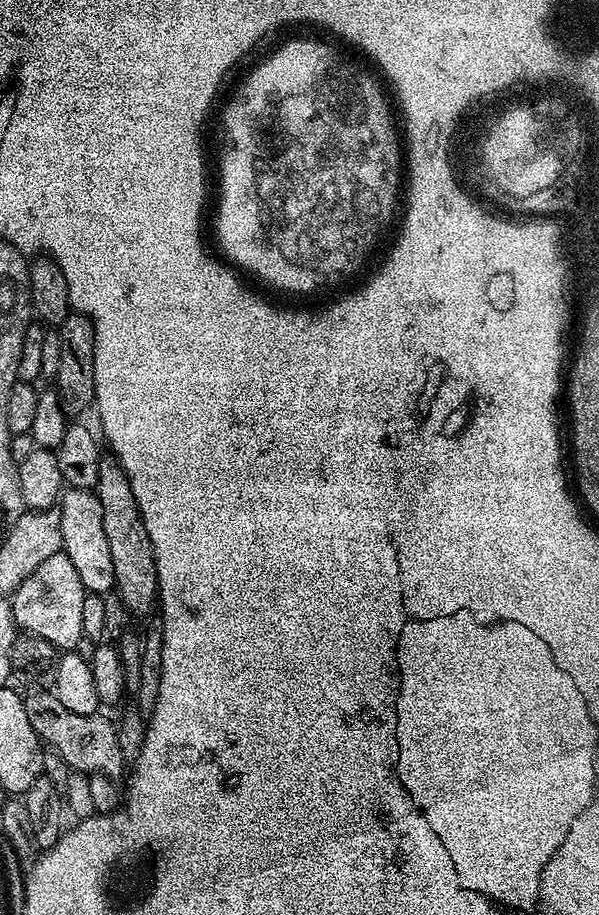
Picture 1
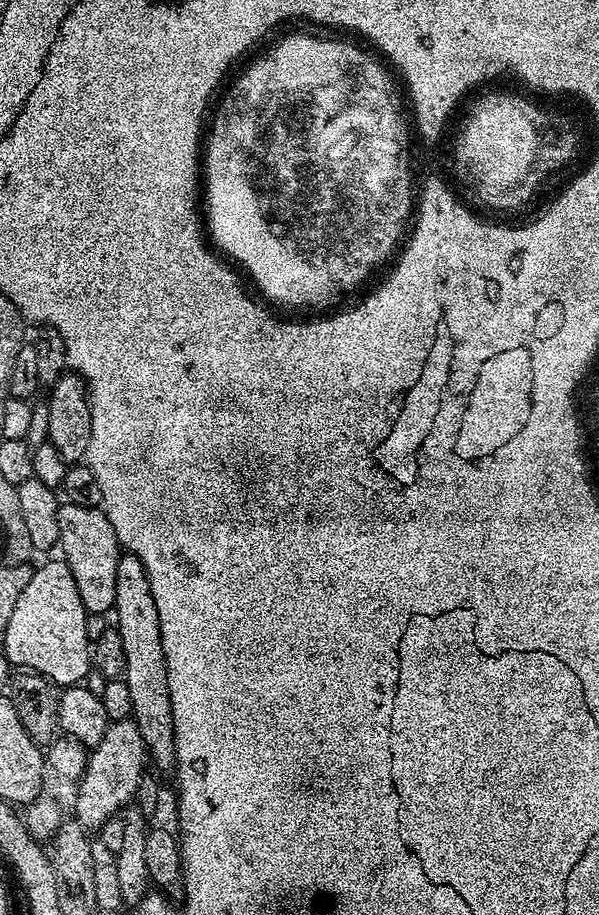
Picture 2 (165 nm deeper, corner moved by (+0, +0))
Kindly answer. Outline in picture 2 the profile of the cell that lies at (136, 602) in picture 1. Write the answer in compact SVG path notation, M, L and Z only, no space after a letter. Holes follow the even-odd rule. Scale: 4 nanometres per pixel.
M131 554L121 555L118 562L118 583L114 594L116 595L114 626L122 634L122 647L126 649L126 670L122 678L126 686L130 686L130 702L132 703L130 718L142 734L142 742L146 742L149 761L161 773L171 773L176 766L176 751L174 750L174 710L170 706L170 678L166 674L166 654L162 650L158 606L154 606L154 594L150 590L150 578L146 574L146 566L138 557Z

